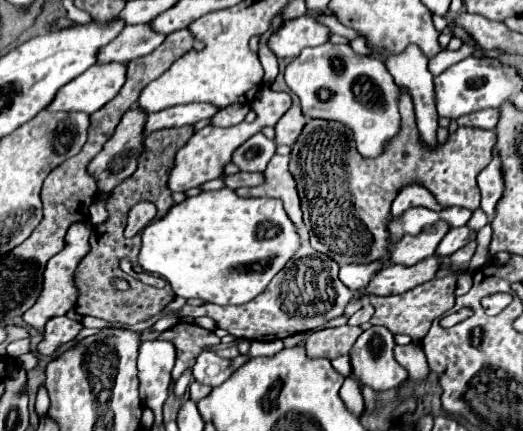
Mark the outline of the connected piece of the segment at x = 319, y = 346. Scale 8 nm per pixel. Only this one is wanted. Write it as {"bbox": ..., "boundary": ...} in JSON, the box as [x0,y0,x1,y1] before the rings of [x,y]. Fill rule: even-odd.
{"bbox":[306,325,362,359],"boundary":[[[344,325],[334,329],[322,329],[306,339],[306,351],[308,357],[324,357],[324,359],[336,359],[340,355],[348,355],[354,341],[360,337],[362,329]]]}

